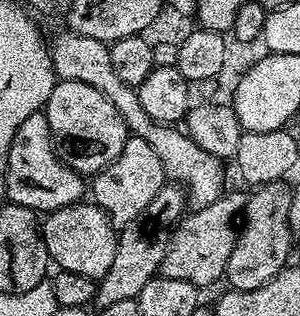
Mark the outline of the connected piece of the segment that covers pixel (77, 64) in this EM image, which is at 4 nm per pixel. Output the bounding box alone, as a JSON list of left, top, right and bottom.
[49,31,224,209]

